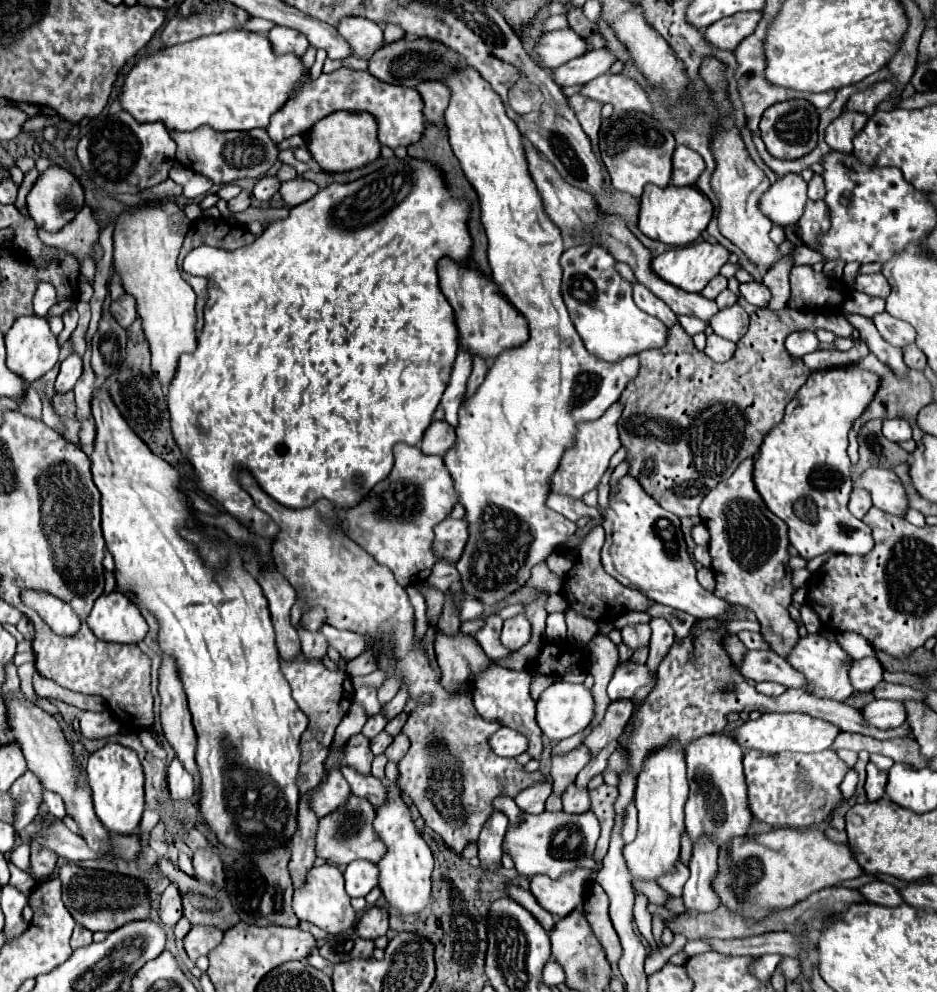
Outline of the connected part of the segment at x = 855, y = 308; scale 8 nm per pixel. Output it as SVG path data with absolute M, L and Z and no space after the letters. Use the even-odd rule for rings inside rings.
M854 291L844 307L842 307L846 313L864 313L866 317L873 317L876 313L881 313L885 310L885 301L881 298L871 297L869 295L864 295L860 291Z

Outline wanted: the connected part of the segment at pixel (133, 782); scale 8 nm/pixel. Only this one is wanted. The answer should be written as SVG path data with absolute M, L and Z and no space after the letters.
M108 743L90 755L86 773L92 789L94 809L102 825L120 835L130 835L136 831L144 811L144 771L136 751L118 743Z

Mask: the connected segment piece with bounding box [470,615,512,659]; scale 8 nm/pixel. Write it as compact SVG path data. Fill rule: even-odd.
M490 615L490 617L486 617L484 627L470 633L470 637L474 637L478 641L478 645L484 649L484 653L490 659L500 659L500 657L506 657L512 653L510 649L502 647L502 643L500 643L500 629L502 629L502 617Z

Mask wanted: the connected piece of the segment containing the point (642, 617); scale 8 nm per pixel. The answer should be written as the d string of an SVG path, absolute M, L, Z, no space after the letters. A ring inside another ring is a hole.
M626 611L620 615L620 619L614 621L614 627L616 629L622 629L626 625L634 625L634 623L648 623L650 621L650 615L648 613L640 613L640 611Z

